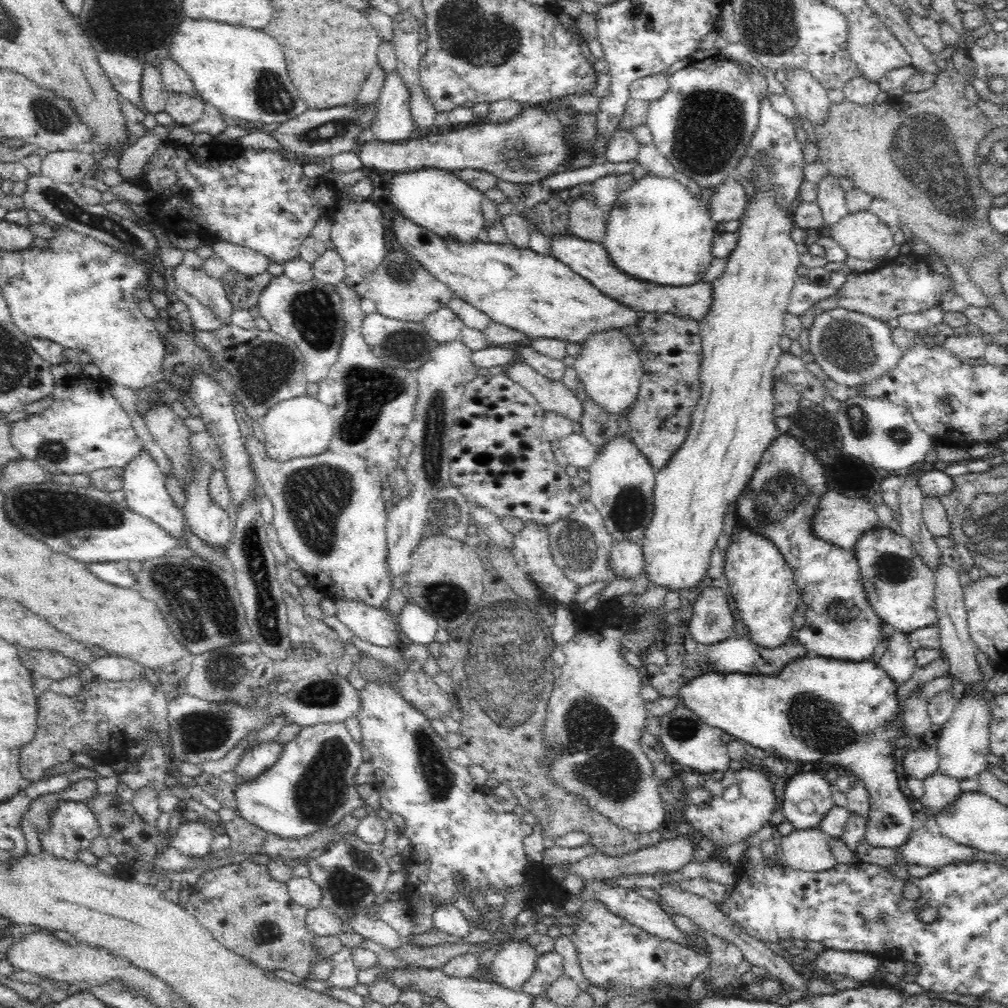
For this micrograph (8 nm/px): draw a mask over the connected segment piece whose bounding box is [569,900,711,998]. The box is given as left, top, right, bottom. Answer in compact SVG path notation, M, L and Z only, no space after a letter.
M596 900L584 902L584 906L575 915L580 920L578 920L578 924L572 926L575 931L569 937L575 944L585 980L592 986L604 990L607 988L608 991L614 992L620 998L630 996L634 992L642 992L642 990L654 990L654 988L660 988L662 984L672 986L672 990L678 990L684 986L689 987L692 980L698 974L702 974L711 962L709 955L698 953L692 947L684 947L678 941L664 940L662 937L651 935L639 926L612 914L601 902Z

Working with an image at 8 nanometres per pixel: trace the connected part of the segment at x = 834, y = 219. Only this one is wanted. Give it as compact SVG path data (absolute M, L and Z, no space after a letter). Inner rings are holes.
M830 174L823 178L818 185L818 198L815 202L822 209L822 215L824 216L823 228L827 228L820 229L820 232L828 234L832 226L849 214L845 202L846 191L841 188L839 178Z

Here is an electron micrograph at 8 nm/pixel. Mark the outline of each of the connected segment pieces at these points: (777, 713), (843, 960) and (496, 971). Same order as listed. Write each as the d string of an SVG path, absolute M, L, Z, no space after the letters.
M804 656L792 660L778 674L772 676L763 676L756 672L707 672L690 680L679 691L678 698L682 705L695 712L706 724L722 729L732 738L745 740L766 753L788 760L814 760L818 763L824 761L848 769L864 781L870 793L865 841L871 847L897 849L907 841L915 821L908 799L898 785L895 767L899 762L899 752L891 745L903 733L903 717L899 714L902 707L898 705L897 688L888 674L871 660L853 662L822 656Z
M832 948L822 951L817 956L816 964L822 972L828 974L843 974L852 980L870 980L882 960L873 954L865 952L842 951Z
M514 938L504 943L490 965L493 980L504 988L522 991L522 984L536 968L538 955L525 938Z

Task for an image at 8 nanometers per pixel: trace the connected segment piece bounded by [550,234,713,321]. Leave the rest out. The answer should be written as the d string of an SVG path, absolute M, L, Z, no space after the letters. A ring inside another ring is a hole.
M554 234L550 238L550 242L550 254L554 258L567 264L573 272L588 280L602 294L631 309L643 310L645 313L672 312L674 316L685 316L698 321L701 321L710 312L713 288L708 282L701 281L686 287L662 287L658 284L634 279L634 277L620 272L611 262L601 242L590 242L572 234L566 234L566 236Z

